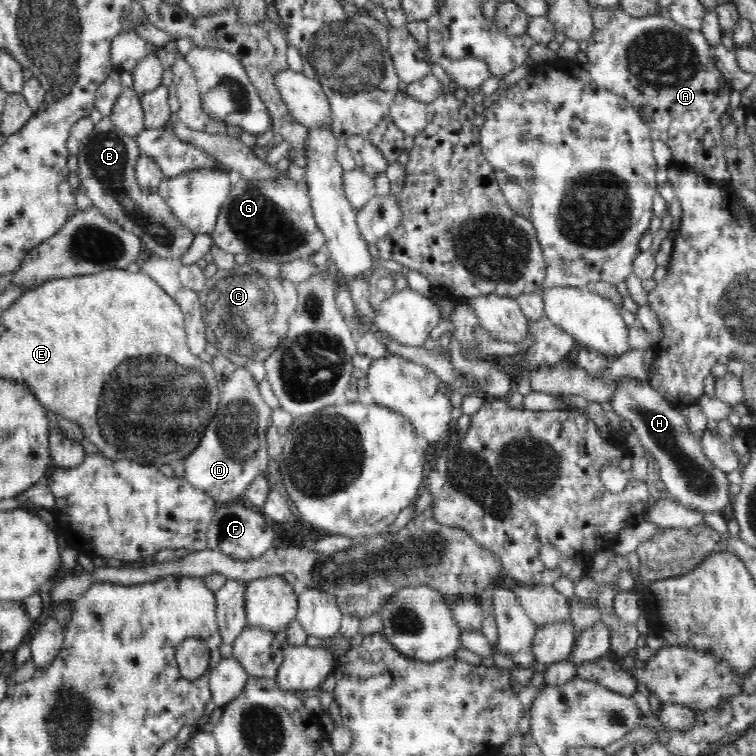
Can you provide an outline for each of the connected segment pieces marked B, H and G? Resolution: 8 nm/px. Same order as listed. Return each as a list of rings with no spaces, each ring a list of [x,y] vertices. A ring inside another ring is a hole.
[[[102,119],[83,140],[77,154],[79,190],[90,198],[92,207],[126,232],[133,232],[154,255],[170,260],[180,259],[192,246],[195,234],[173,215],[159,194],[140,186],[135,175],[136,160],[140,154],[137,137],[122,132],[110,119]]]
[[[623,379],[617,385],[610,404],[622,419],[630,420],[631,437],[639,440],[643,448],[654,455],[655,463],[660,467],[660,480],[671,497],[688,510],[729,515],[733,497],[728,489],[727,472],[714,467],[703,454],[698,438],[688,431],[688,419],[681,410],[668,403],[650,384],[636,379]]]
[[[288,176],[276,180],[254,180],[235,178],[232,188],[226,198],[226,202],[220,208],[218,220],[214,230],[210,232],[214,246],[218,246],[228,254],[236,255],[241,250],[245,252],[248,261],[254,263],[256,260],[275,261],[280,264],[292,262],[296,259],[308,259],[312,254],[326,244],[326,237],[313,218],[310,195],[306,181],[294,181]]]

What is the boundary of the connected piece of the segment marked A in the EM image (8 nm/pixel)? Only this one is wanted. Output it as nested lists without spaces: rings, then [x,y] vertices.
[[[590,6],[591,15],[594,21],[594,32],[590,36],[588,41],[588,47],[586,48],[586,55],[588,57],[588,72],[594,82],[602,88],[607,88],[614,94],[620,95],[626,99],[626,102],[630,103],[633,108],[638,112],[638,115],[642,118],[648,128],[650,129],[650,138],[654,140],[662,140],[665,142],[673,154],[673,161],[676,163],[680,162],[685,164],[690,169],[702,173],[706,178],[714,181],[718,185],[723,187],[732,188],[730,171],[727,167],[727,160],[725,159],[725,150],[723,143],[723,126],[720,123],[722,115],[728,110],[730,104],[730,94],[732,94],[733,88],[722,76],[722,73],[717,69],[715,63],[715,53],[714,47],[708,43],[704,33],[698,30],[690,30],[689,28],[684,28],[679,24],[676,24],[672,17],[666,13],[657,13],[650,16],[635,17],[628,14],[620,6],[606,6],[598,7]]]

